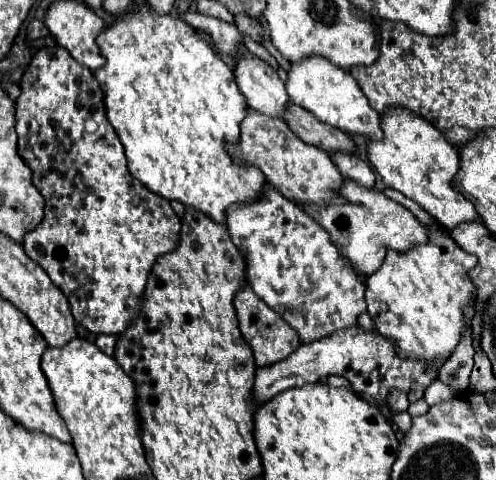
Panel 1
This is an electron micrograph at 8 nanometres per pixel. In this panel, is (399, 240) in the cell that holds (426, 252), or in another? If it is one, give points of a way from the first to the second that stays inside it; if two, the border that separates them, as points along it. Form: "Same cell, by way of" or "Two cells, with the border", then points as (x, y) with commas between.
Two cells, with the border (375, 272), (383, 264), (388, 250), (394, 249), (395, 251), (405, 252), (413, 247), (413, 245), (427, 243), (428, 231), (426, 226)

